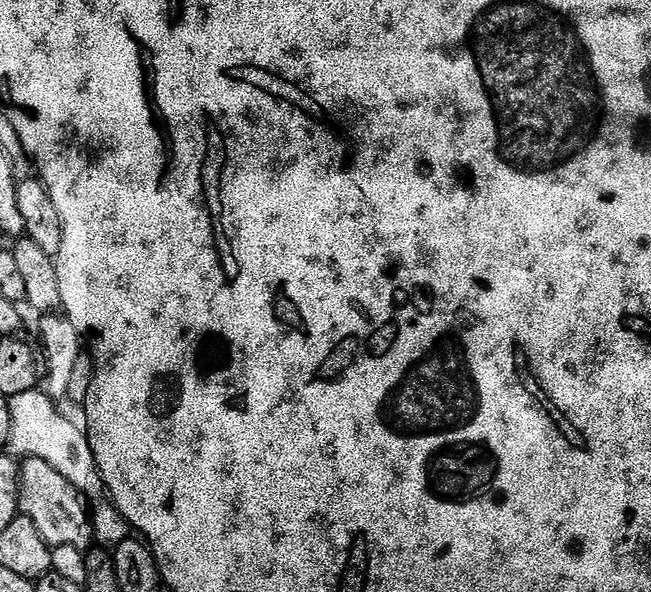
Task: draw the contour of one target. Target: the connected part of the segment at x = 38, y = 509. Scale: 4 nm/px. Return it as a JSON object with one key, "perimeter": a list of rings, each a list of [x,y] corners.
{"perimeter":[[[37,456],[27,457],[20,464],[20,511],[19,515],[30,518],[38,526],[45,542],[52,549],[58,546],[74,546],[81,550],[93,547],[92,521],[86,501],[80,492],[50,466]]]}

